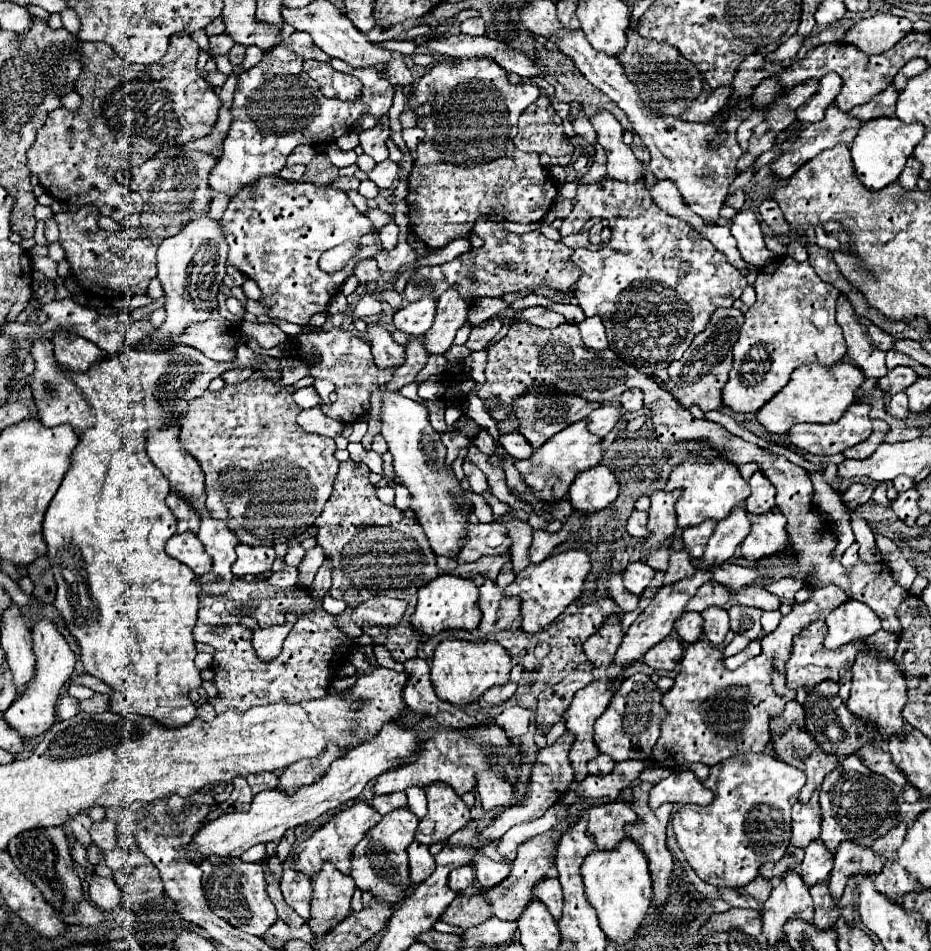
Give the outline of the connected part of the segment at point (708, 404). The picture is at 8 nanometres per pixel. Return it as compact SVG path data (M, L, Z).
M715 310L715 314L711 316L711 322L707 324L707 330L701 332L691 342L687 354L683 354L681 360L669 364L667 368L669 382L665 382L665 390L671 392L683 408L691 408L693 404L697 404L703 412L709 412L721 404L721 388L725 386L731 370L733 346L737 342L741 322L743 322L743 316L739 314L725 316L721 320L721 310Z

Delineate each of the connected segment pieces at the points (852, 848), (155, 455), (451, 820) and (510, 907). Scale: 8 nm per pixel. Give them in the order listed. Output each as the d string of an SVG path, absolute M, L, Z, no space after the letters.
M843 842L843 846L839 846L835 854L835 866L829 878L829 892L835 898L835 902L839 902L843 888L847 886L847 880L851 876L859 876L859 874L877 876L883 864L885 864L883 858L875 856L871 848L863 850L863 846L855 846L853 842Z
M171 422L171 424L163 424L159 428L147 430L147 456L167 476L171 486L175 486L179 492L183 492L191 500L201 502L205 496L205 474L203 474L199 462L191 454L187 454L185 448L181 446L179 434L181 434L181 422Z
M433 784L425 790L425 794L429 800L429 812L419 822L415 834L415 840L421 844L431 846L435 842L447 842L453 832L471 820L467 804L455 794L455 790L451 790L451 786Z
M561 800L553 806L555 808L555 814L557 814L557 824L543 832L543 834L537 834L529 840L525 840L519 848L517 848L517 858L515 858L515 864L513 864L513 870L509 874L509 878L505 882L501 882L499 886L493 886L491 890L485 890L485 896L491 900L491 906L493 906L493 912L497 918L501 920L507 920L507 922L515 922L523 910L527 908L527 902L531 902L531 890L533 886L543 880L545 876L553 874L553 856L555 856L555 846L565 830L565 822L567 822L567 804L563 804Z

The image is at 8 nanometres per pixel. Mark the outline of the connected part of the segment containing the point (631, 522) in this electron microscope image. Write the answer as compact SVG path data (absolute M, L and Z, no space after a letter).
M633 510L633 514L627 520L627 534L635 536L635 538L645 538L647 536L645 522L647 522L647 514L639 512L639 510Z

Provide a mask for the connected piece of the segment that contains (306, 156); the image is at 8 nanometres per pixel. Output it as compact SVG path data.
M297 146L289 158L287 158L287 164L285 166L295 166L295 164L309 164L319 152L315 150L315 146Z

